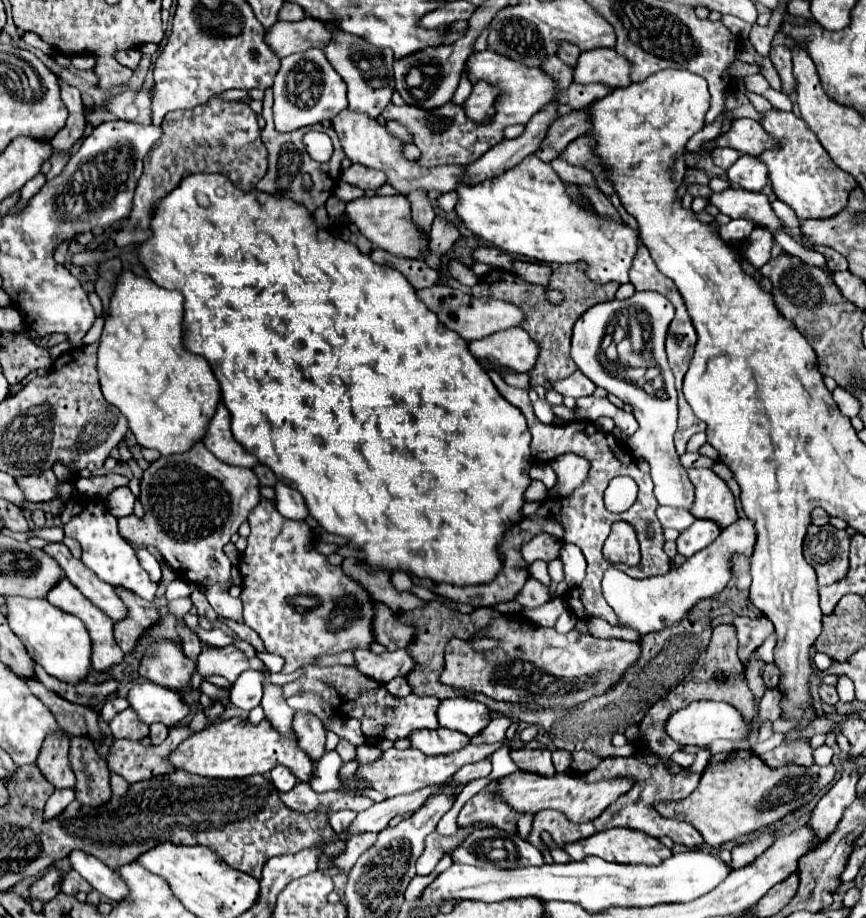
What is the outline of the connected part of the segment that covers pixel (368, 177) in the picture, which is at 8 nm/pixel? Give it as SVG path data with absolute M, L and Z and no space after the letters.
M351 165L349 169L345 169L341 173L341 181L349 183L349 185L355 185L363 191L367 189L377 189L385 183L385 175L381 171L373 171L373 169L367 169L363 165Z

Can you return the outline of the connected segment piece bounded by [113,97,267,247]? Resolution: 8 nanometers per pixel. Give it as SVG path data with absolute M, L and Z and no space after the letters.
M211 97L205 105L167 113L161 129L161 139L145 159L145 169L135 191L129 223L113 235L117 247L147 241L151 237L151 219L157 203L191 173L223 173L237 189L243 191L251 191L267 173L267 151L259 137L257 115L243 101L221 101Z

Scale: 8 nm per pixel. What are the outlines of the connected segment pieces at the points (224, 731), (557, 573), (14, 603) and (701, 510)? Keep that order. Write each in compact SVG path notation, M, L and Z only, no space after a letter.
M231 717L199 733L191 733L185 741L179 743L175 751L171 751L167 761L175 769L183 769L193 775L215 777L215 779L241 779L241 777L249 777L255 773L263 775L263 773L269 773L277 765L289 767L301 781L309 781L313 773L313 763L297 747L295 737L279 735L267 723L267 719L259 725L251 725L247 719Z
M561 559L549 561L549 575L551 577L549 592L552 599L553 597L556 597L556 587L559 581L563 581L563 563L561 563Z
M5 597L5 615L13 633L23 641L31 659L57 679L79 683L91 667L91 639L81 619L51 605L47 599Z
M689 469L689 479L695 487L695 505L691 513L697 519L715 519L721 527L737 521L735 499L725 479L711 469Z

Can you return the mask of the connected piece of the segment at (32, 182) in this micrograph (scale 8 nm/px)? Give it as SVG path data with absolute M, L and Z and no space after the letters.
M37 173L33 179L29 179L27 185L21 189L23 199L19 199L19 203L15 205L15 211L19 211L19 207L23 207L23 203L27 203L27 199L29 199L31 195L35 195L35 193L43 187L43 183L45 183L45 175L43 175L43 173Z

